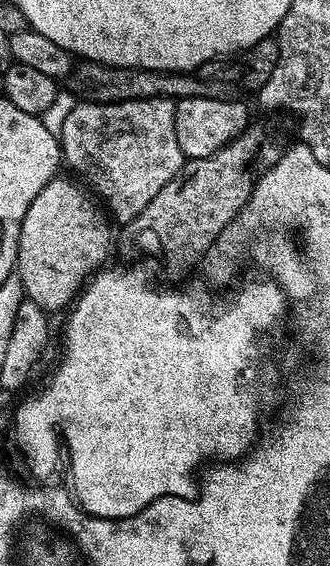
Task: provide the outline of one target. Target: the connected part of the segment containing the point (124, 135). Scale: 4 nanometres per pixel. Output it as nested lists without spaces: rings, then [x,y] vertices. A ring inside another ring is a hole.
[[[134,99],[120,103],[83,101],[72,109],[69,117],[65,117],[63,132],[57,136],[62,162],[66,166],[68,163],[80,180],[87,179],[86,186],[98,196],[112,220],[119,219],[120,224],[133,221],[133,217],[165,189],[167,182],[183,170],[185,156],[181,153],[181,145],[177,145],[175,105],[173,99]]]

